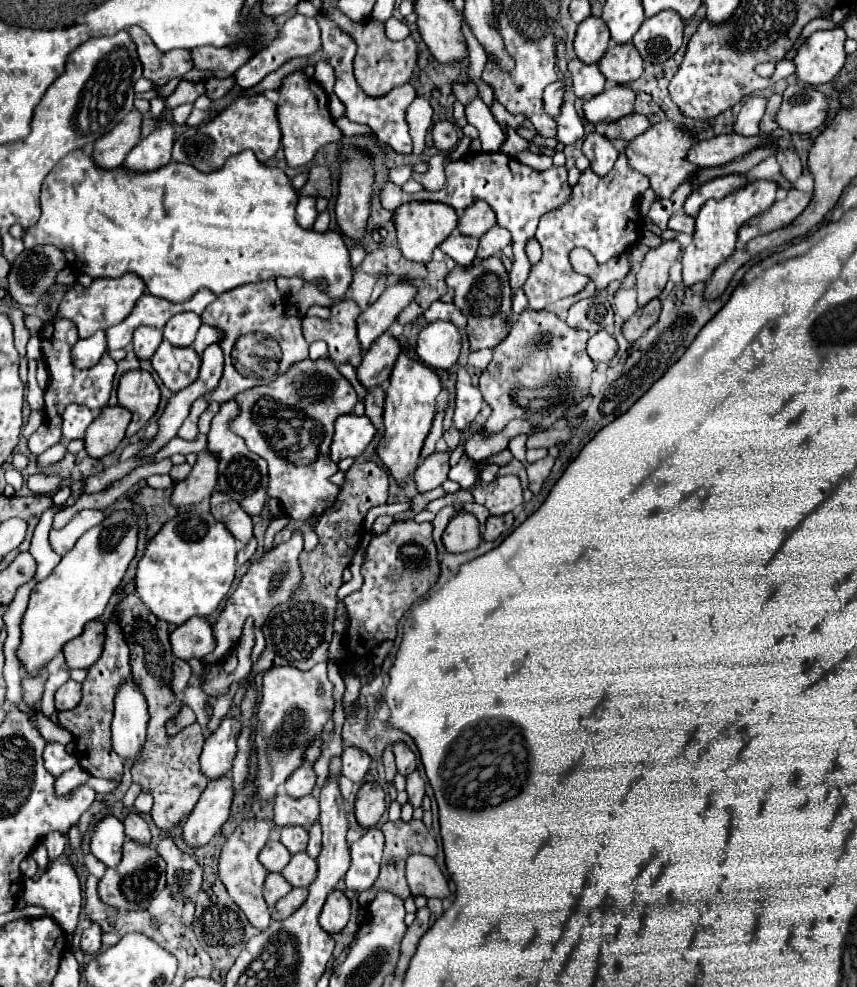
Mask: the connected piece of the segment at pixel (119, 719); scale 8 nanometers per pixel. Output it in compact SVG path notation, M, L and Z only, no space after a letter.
M128 676L128 680L118 686L112 720L112 746L128 762L134 762L140 756L146 740L148 718L148 702L138 682Z

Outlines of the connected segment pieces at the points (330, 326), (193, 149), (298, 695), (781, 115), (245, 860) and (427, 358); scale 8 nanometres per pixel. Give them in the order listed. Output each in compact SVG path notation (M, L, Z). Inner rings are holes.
M344 298L332 308L330 320L302 318L302 332L308 342L324 340L328 344L328 356L336 364L352 364L354 368L362 360L362 348L356 332L356 318L360 314L354 300Z
M262 94L250 98L236 98L216 120L202 124L198 128L188 128L182 132L172 148L172 160L196 166L200 172L220 170L228 156L240 154L242 150L252 150L260 156L260 162L266 162L280 148L280 128L276 118L276 104L264 98Z
M316 664L312 670L302 672L290 666L276 666L264 672L262 692L256 710L256 730L254 730L254 754L258 760L258 772L254 788L260 800L272 800L278 788L288 780L288 776L304 764L304 754L312 740L322 734L324 724L334 712L332 698L334 684L326 676L326 664ZM318 684L324 686L324 696L318 696Z
M788 86L784 90L782 106L776 114L776 122L786 132L808 134L824 126L828 118L826 96L812 86Z
M246 820L246 822L242 822L236 828L236 832L228 838L228 842L224 844L222 854L220 854L220 868L218 868L220 880L224 882L228 894L232 896L236 906L246 914L246 918L258 930L264 930L270 924L270 910L268 910L268 904L262 896L264 878L266 878L268 870L260 864L258 854L264 848L264 844L268 842L272 828L274 828L274 822L268 822L268 820Z
M444 320L430 322L416 340L418 358L434 370L452 368L460 356L460 348L462 340L458 328Z

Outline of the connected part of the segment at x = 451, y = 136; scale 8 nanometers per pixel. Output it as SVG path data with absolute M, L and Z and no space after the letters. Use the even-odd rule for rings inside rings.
M438 122L434 126L432 136L434 136L436 148L442 150L442 152L450 152L458 142L458 134L456 134L456 130L454 130L454 126L450 122Z

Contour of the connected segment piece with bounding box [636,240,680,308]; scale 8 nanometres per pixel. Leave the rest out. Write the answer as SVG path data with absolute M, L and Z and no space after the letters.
M676 240L662 242L660 248L654 248L642 260L642 268L636 274L636 292L638 292L638 306L646 306L652 298L660 296L666 282L670 266L680 256L680 244Z

